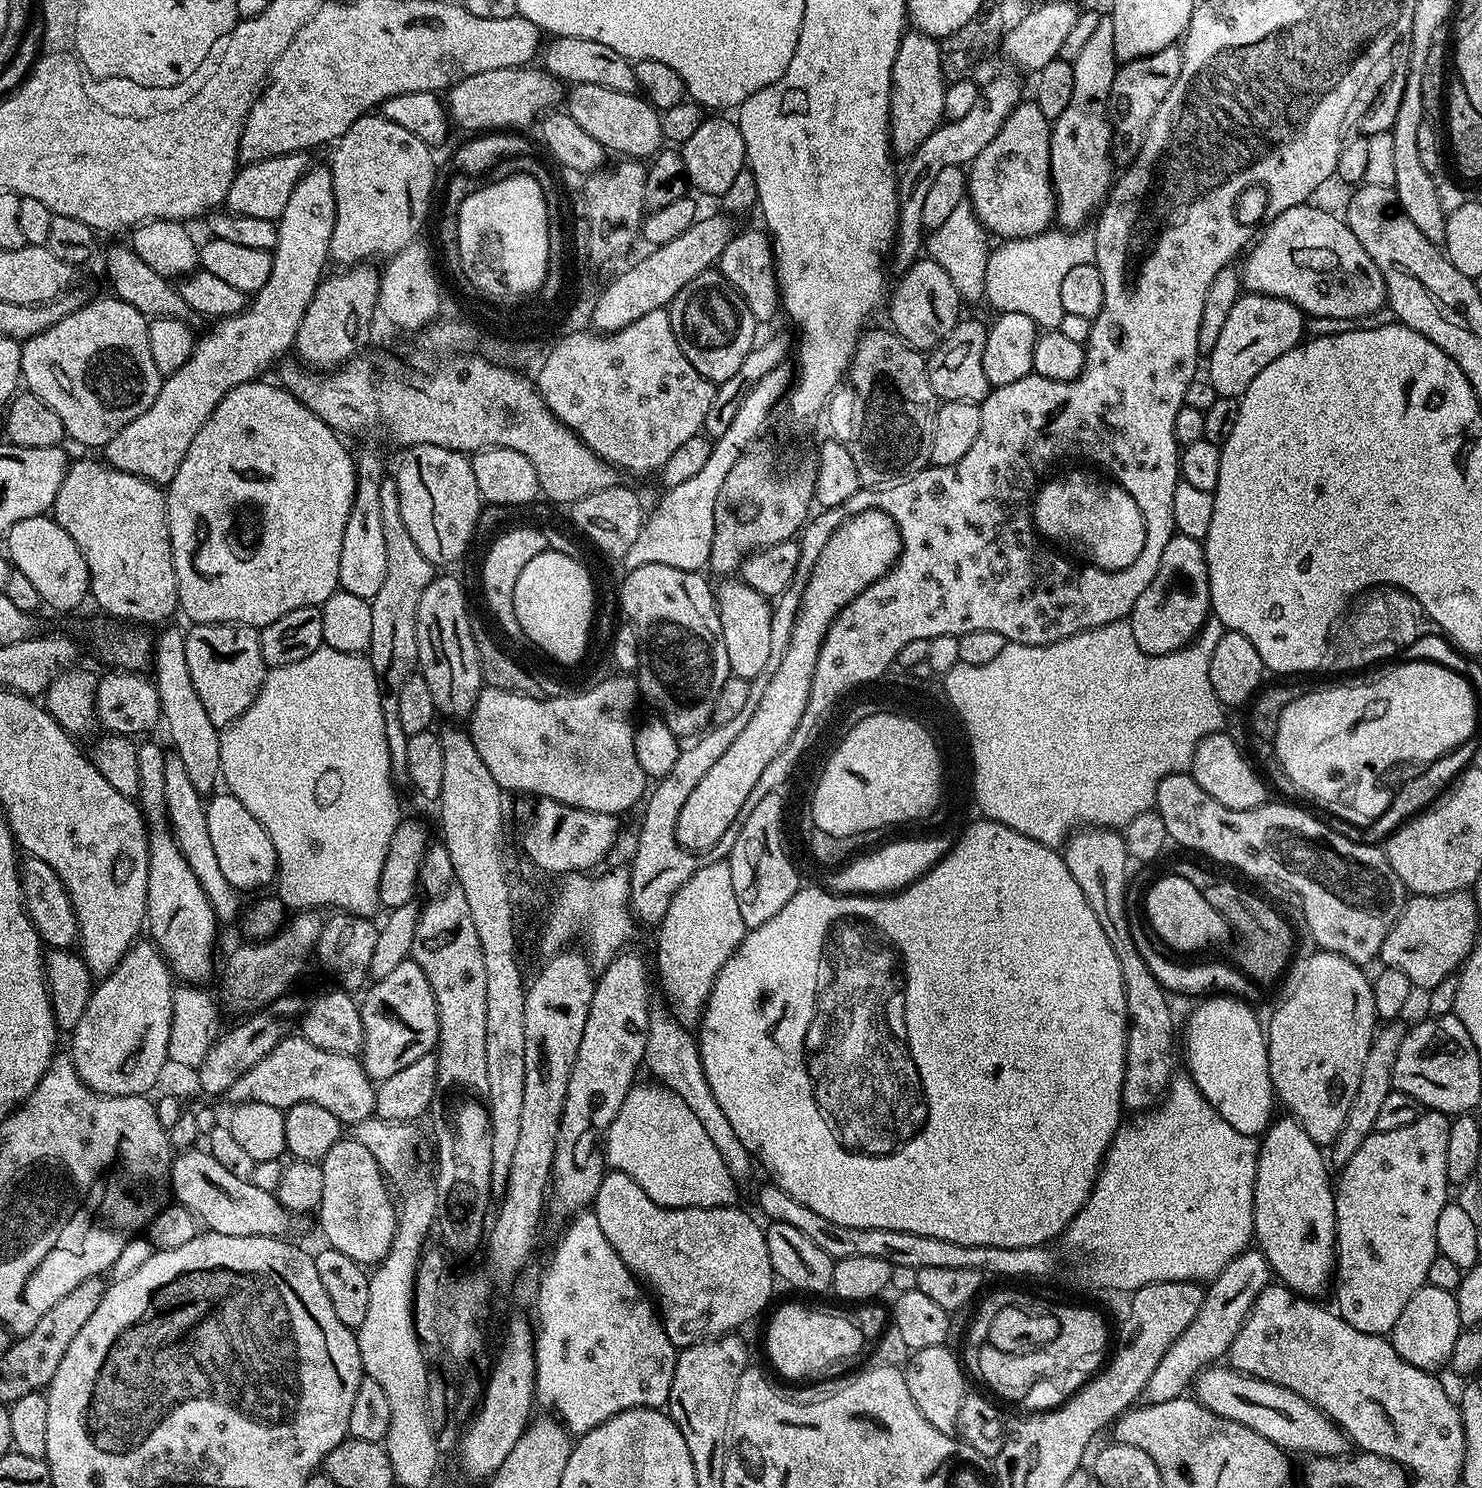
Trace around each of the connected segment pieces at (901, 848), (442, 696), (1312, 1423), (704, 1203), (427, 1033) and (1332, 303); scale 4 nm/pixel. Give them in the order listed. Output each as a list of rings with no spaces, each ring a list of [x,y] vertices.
[[[932,836],[929,840],[896,840],[851,859],[828,880],[827,887],[840,894],[895,894],[931,872],[932,867],[948,853],[950,840]]]
[[[444,574],[437,575],[426,586],[422,602],[418,602],[418,672],[426,678],[437,713],[449,716],[452,722],[471,717],[482,687],[481,661],[471,636],[469,613],[463,586]]]
[[[1209,1366],[1194,1381],[1194,1399],[1206,1410],[1214,1410],[1230,1422],[1242,1422],[1250,1426],[1254,1434],[1262,1434],[1270,1442],[1284,1449],[1289,1454],[1308,1452],[1312,1456],[1343,1457],[1349,1451],[1348,1435],[1318,1406],[1306,1402],[1302,1394],[1286,1390],[1274,1382],[1248,1376],[1231,1366]]]
[[[642,1084],[634,1086],[628,1091],[626,1102],[622,1102],[622,1106],[618,1110],[614,1122],[607,1130],[606,1139],[602,1144],[602,1151],[606,1157],[607,1167],[626,1174],[630,1178],[634,1178],[634,1182],[638,1182],[638,1186],[642,1186],[642,1190],[646,1190],[646,1194],[652,1201],[663,1208],[727,1208],[735,1205],[737,1203],[736,1187],[738,1187],[738,1181],[735,1176],[730,1174],[730,1170],[726,1170],[726,1162],[722,1162],[722,1154],[718,1154],[718,1149],[714,1146],[714,1142],[710,1142],[710,1137],[708,1137],[706,1130],[698,1122],[694,1110],[690,1110],[690,1106],[686,1106],[686,1102],[682,1102],[682,1098],[678,1098],[678,1094],[674,1094],[669,1088],[663,1086],[651,1088],[648,1084]]]
[[[406,959],[390,970],[386,978],[375,981],[364,994],[360,1004],[364,1031],[362,1063],[372,1081],[379,1082],[390,1078],[390,1074],[398,1074],[398,1070],[410,1066],[410,1062],[418,1062],[418,1058],[429,1055],[437,1047],[440,1039],[438,1002],[422,966]]]
[[[1305,202],[1271,217],[1270,223],[1272,225],[1261,234],[1260,241],[1257,244],[1255,241],[1243,257],[1242,284],[1248,292],[1261,292],[1263,296],[1289,300],[1308,316],[1354,318],[1357,322],[1363,321],[1363,316],[1372,316],[1380,307],[1385,307],[1388,291],[1382,274],[1378,266],[1374,266],[1370,254],[1362,250],[1362,242],[1354,238],[1347,223],[1339,215],[1314,209]]]

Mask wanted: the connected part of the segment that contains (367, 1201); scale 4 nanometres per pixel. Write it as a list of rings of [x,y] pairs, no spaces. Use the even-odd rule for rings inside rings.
[[[341,1138],[326,1150],[318,1163],[322,1170],[322,1202],[318,1217],[320,1228],[328,1239],[325,1240],[327,1247],[342,1250],[342,1254],[365,1266],[382,1263],[396,1233],[398,1208],[384,1171],[374,1162],[374,1154],[355,1138]]]

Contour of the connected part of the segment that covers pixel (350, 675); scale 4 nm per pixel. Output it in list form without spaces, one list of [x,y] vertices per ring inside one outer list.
[[[325,646],[314,650],[310,658],[302,658],[302,662],[290,662],[290,666],[271,669],[264,677],[258,698],[254,698],[246,714],[239,716],[220,733],[220,775],[223,783],[228,783],[227,791],[231,796],[238,798],[238,802],[242,802],[242,806],[246,806],[246,810],[250,810],[250,814],[262,822],[266,834],[270,834],[270,842],[274,842],[276,851],[279,879],[284,879],[288,888],[300,888],[300,892],[283,893],[282,899],[289,909],[324,910],[329,904],[332,910],[369,918],[375,917],[376,911],[381,911],[378,880],[382,878],[382,862],[386,862],[386,850],[390,846],[390,838],[394,838],[394,830],[400,824],[402,813],[400,800],[396,797],[397,785],[392,779],[390,746],[386,746],[386,722],[382,718],[378,678],[367,655]]]

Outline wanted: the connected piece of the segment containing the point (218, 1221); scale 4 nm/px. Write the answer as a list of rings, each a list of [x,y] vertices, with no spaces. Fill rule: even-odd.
[[[184,1150],[172,1161],[170,1192],[175,1203],[188,1208],[207,1231],[231,1236],[283,1237],[292,1228],[293,1213],[279,1204],[273,1193],[258,1190],[251,1180],[230,1174],[208,1151]]]

